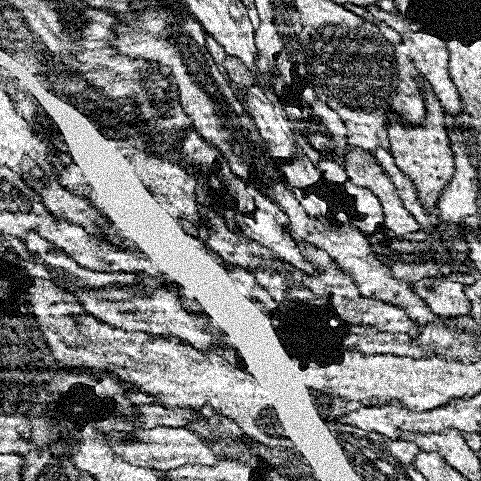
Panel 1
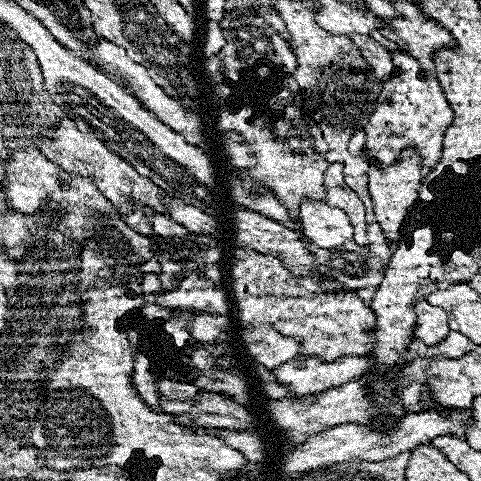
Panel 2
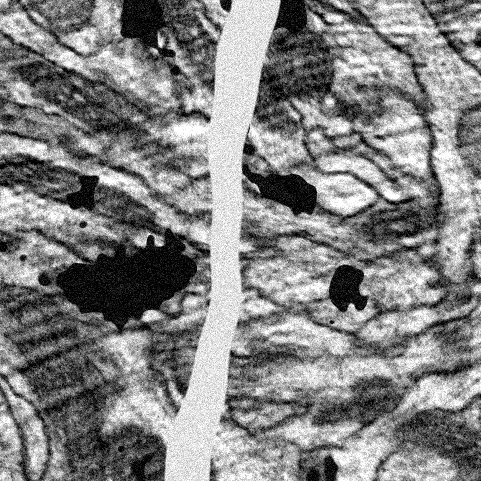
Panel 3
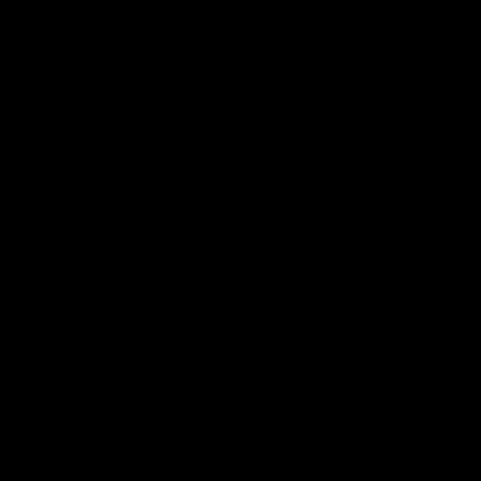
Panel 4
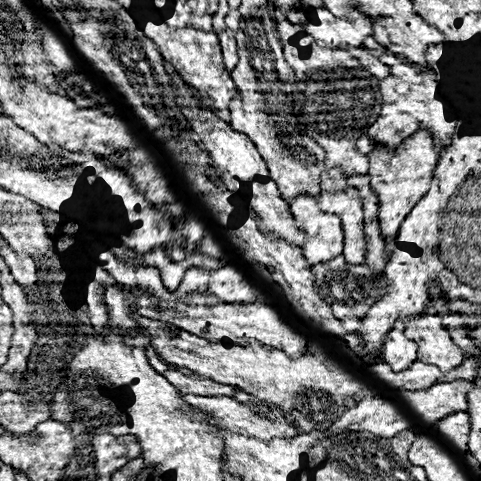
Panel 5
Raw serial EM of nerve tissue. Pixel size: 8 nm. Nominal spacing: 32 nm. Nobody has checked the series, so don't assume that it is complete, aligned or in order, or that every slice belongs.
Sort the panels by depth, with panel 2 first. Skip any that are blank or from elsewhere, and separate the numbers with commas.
2, 3, 5, 1

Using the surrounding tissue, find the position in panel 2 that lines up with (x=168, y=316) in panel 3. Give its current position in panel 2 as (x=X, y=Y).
(x=167, y=288)

